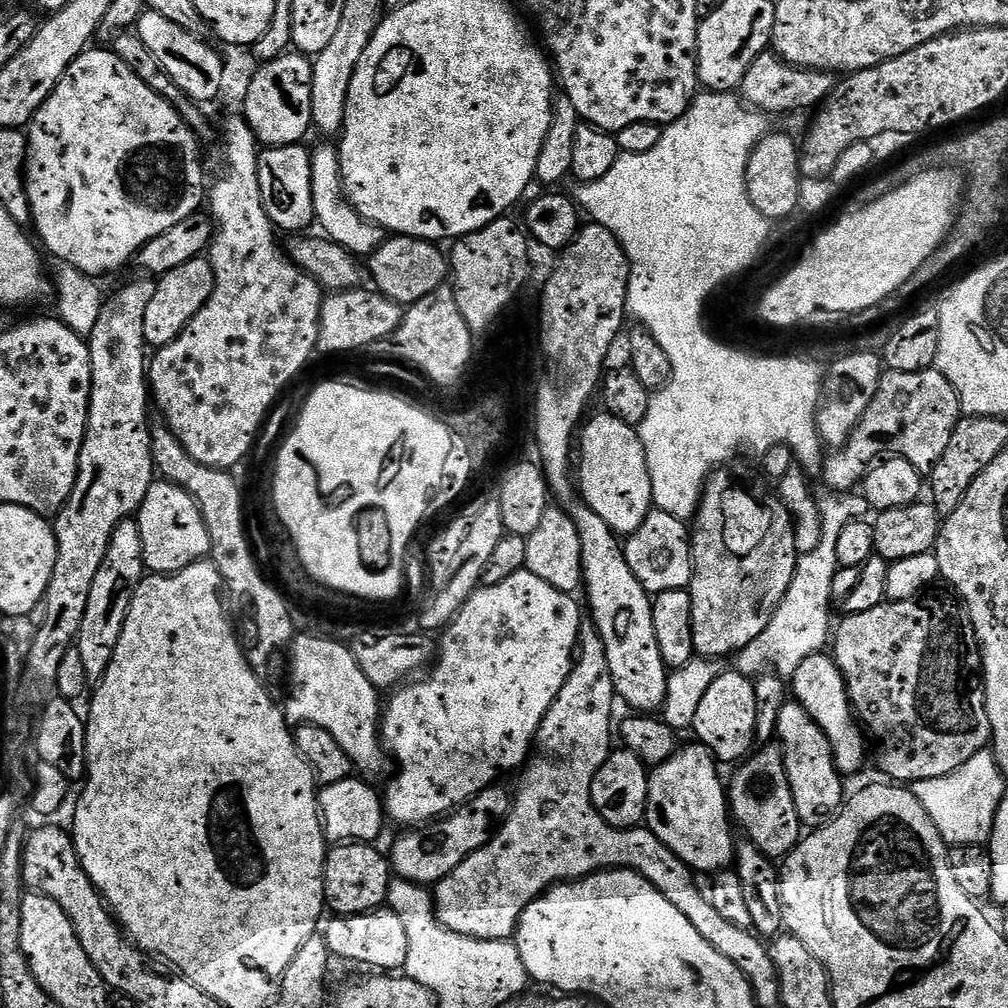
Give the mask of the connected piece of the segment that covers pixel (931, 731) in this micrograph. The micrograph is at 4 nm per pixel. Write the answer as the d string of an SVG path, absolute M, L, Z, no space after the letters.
M921 594L905 600L893 600L874 606L874 610L866 610L862 614L845 615L844 621L837 628L835 625L834 639L830 644L830 655L844 676L844 685L848 691L848 700L852 703L852 711L858 717L859 723L870 733L871 739L872 736L876 739L876 764L888 775L885 777L892 782L942 778L958 770L958 766L962 766L970 758L974 758L974 754L985 751L992 739L984 701L984 677L980 646L976 643L976 631L973 630L972 623L968 621L965 609L951 595L948 595L949 597L928 595L932 594Z

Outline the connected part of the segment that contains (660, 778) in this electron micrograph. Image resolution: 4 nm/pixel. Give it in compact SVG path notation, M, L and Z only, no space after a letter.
M692 742L689 748L677 747L676 753L651 769L648 777L646 827L696 874L725 871L736 855L726 784L720 781L716 767L716 757L703 744Z

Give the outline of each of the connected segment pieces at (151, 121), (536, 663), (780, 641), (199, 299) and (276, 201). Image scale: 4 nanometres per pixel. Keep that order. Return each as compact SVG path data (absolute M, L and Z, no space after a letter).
M96 47L85 50L66 70L66 74L62 74L50 98L46 98L46 102L33 116L32 123L27 125L28 153L24 159L24 185L30 198L32 224L40 235L39 243L44 243L51 255L70 262L70 266L82 270L87 276L101 278L107 272L118 271L131 256L133 259L140 249L158 238L158 234L166 234L170 226L178 226L178 222L197 215L201 211L200 203L204 196L206 200L206 184L204 188L204 168L200 165L201 141L192 133L178 110L174 110L166 98L154 94L154 90L150 90L150 86L146 86L146 82L142 82L142 78L138 78L138 74L134 74L134 70L130 70L130 66L126 66L126 62L122 62L122 58L118 58L115 52L107 47Z
M526 570L518 574L510 574L510 578L506 578L506 582L498 582L498 586L481 586L477 588L476 593L464 603L462 610L454 617L451 625L443 629L442 635L439 637L441 640L438 640L438 655L435 657L427 675L420 678L425 678L425 680L417 679L415 682L405 683L403 686L397 687L389 695L393 695L389 700L387 697L386 703L382 708L380 735L383 747L389 757L395 763L396 760L400 763L400 769L397 770L396 777L388 784L388 793L385 791L382 796L384 811L391 823L393 820L396 824L404 824L400 826L408 830L427 826L455 812L460 805L467 804L468 801L473 800L479 792L493 787L499 781L496 779L503 772L512 772L516 767L519 769L529 759L542 718L546 718L550 706L554 706L554 702L558 698L566 678L572 672L571 651L578 645L580 621L582 619L579 606L572 600L575 599L569 593L554 590L554 586L550 586L550 582L542 582L542 578L537 578L536 575L530 574Z
M828 494L818 504L822 518L822 538L818 550L800 556L796 561L796 573L788 587L788 595L776 607L772 621L734 657L735 671L749 678L755 678L771 670L775 675L790 678L806 662L806 658L821 655L830 644L830 624L828 628L828 607L834 604L832 587L834 574L840 571L837 543L842 529L850 526L852 520L869 515L870 509L862 494Z
M197 258L190 262L182 262L174 270L170 270L165 276L156 280L154 298L150 298L150 306L146 306L146 330L144 331L145 345L153 349L165 348L170 342L182 334L182 330L206 306L206 302L212 297L212 291L216 285L216 275L212 269L212 263L206 258Z
M303 143L277 148L265 147L258 155L258 186L260 187L260 200L264 204L266 214L271 218L273 225L281 233L300 234L313 227L314 202L312 201L312 152L304 149Z

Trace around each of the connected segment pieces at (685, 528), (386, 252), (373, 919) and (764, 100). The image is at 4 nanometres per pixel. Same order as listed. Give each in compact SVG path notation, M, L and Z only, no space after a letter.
M659 510L649 512L648 517L623 541L624 557L638 582L650 594L666 590L687 589L692 583L692 541L690 528L685 521L674 518L674 514L666 514Z
M389 235L378 250L367 257L366 268L375 291L398 305L407 306L445 287L450 276L450 260L439 243L413 236Z
M387 906L375 908L373 912L363 912L357 916L336 916L322 928L322 935L328 951L333 957L353 960L365 964L368 970L379 970L384 974L396 974L406 966L406 954L410 954L410 941L406 939L406 926L402 918Z
M766 50L758 54L750 70L746 70L746 78L741 82L738 92L747 107L775 118L784 116L787 112L804 112L807 108L819 108L824 99L836 89L837 83L837 77L833 73L799 68L781 60L775 52Z

